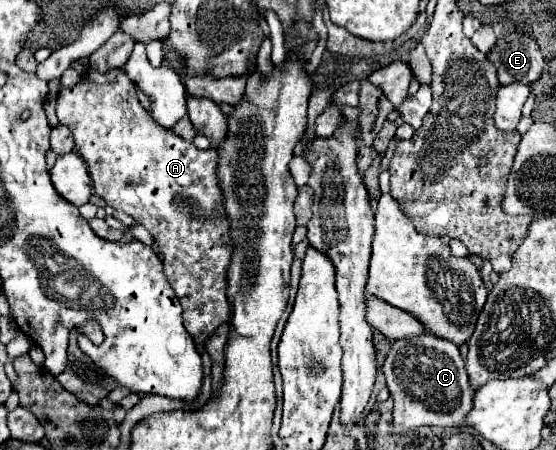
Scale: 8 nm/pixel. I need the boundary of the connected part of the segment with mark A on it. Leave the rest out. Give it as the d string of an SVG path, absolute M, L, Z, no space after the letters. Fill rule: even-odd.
M110 69L106 73L98 73L98 71L86 71L82 75L82 79L74 85L74 87L60 87L60 93L58 93L58 103L56 103L56 115L58 115L58 121L66 127L70 127L72 135L74 135L74 143L76 143L76 149L80 153L80 157L86 161L88 165L88 173L92 177L92 183L94 183L94 193L100 195L112 209L118 209L118 211L124 211L128 213L136 223L144 225L148 229L148 233L154 237L156 245L160 247L160 253L164 253L164 271L166 271L166 277L184 309L182 317L184 317L184 327L186 331L194 337L194 341L198 343L204 343L222 323L228 323L230 321L230 303L226 299L226 269L228 269L228 263L230 263L230 235L228 235L228 227L230 227L230 221L226 219L226 213L222 209L222 191L218 189L218 179L216 179L216 163L218 163L218 155L214 149L198 149L194 143L178 137L172 129L162 129L160 125L154 125L154 119L148 115L148 111L140 105L138 101L138 95L136 95L136 85L130 77L126 77L126 73L122 73L122 69Z

